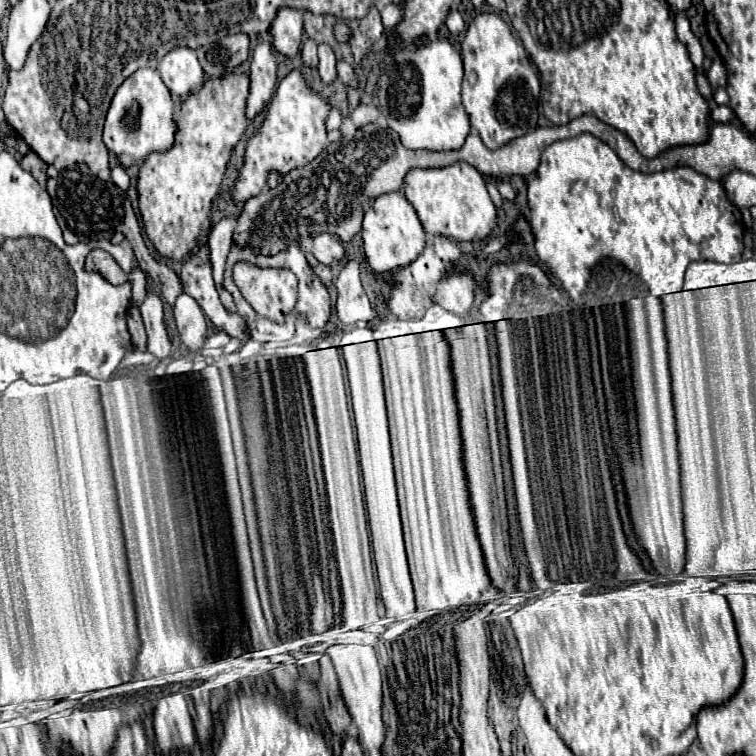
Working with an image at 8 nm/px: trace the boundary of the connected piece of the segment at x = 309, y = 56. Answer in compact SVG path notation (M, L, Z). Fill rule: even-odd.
M307 39L303 43L303 49L301 49L301 55L303 55L303 63L309 65L309 67L317 67L317 43L313 39Z

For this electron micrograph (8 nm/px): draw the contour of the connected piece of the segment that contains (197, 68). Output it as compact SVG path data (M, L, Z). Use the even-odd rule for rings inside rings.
M189 47L171 49L157 65L157 71L165 83L165 87L175 95L185 99L189 93L197 91L203 81L203 69L197 61L197 55Z

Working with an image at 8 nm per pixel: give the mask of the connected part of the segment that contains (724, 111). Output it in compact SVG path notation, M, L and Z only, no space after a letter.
M719 105L711 111L711 117L717 121L717 123L729 123L729 121L735 121L735 113L729 105Z

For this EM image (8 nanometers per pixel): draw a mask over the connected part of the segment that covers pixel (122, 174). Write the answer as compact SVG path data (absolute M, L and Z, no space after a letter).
M117 165L117 167L111 171L111 179L113 179L113 183L115 183L117 187L121 187L123 191L129 191L131 179L129 179L129 175L127 175L127 171L125 171L123 165Z

